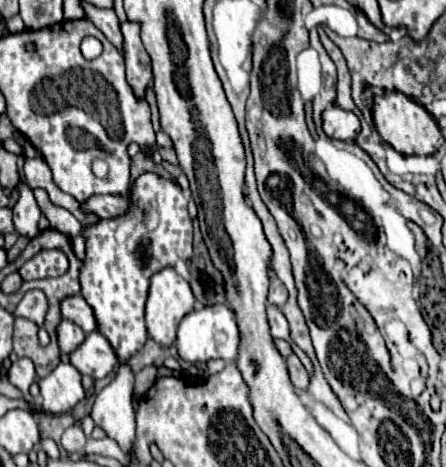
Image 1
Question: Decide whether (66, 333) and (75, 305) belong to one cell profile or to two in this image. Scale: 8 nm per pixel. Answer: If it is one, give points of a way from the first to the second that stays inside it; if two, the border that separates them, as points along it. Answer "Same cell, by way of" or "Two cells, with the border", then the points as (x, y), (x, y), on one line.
Two cells, with the border (62, 318), (68, 319), (69, 321), (73, 321), (73, 323), (76, 323), (81, 329), (83, 329), (83, 331), (86, 334)

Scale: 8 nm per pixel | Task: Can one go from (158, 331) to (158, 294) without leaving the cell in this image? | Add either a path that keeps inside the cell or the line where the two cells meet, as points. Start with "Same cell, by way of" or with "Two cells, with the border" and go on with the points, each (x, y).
Same cell, by way of (161, 313)

